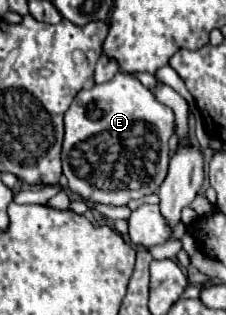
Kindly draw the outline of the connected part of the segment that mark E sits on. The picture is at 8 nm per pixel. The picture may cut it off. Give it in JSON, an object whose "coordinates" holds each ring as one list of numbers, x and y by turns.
{"coordinates":[[118,73,108,83,100,83,88,91,80,91,64,115,64,127,66,135,62,145,62,169,68,179,70,191,78,193,84,201,128,205,130,199,142,199,150,193,156,193,162,185,170,161,168,141,174,135,174,113,170,111,170,107,162,105,154,97,154,93,144,87,136,77]]}

